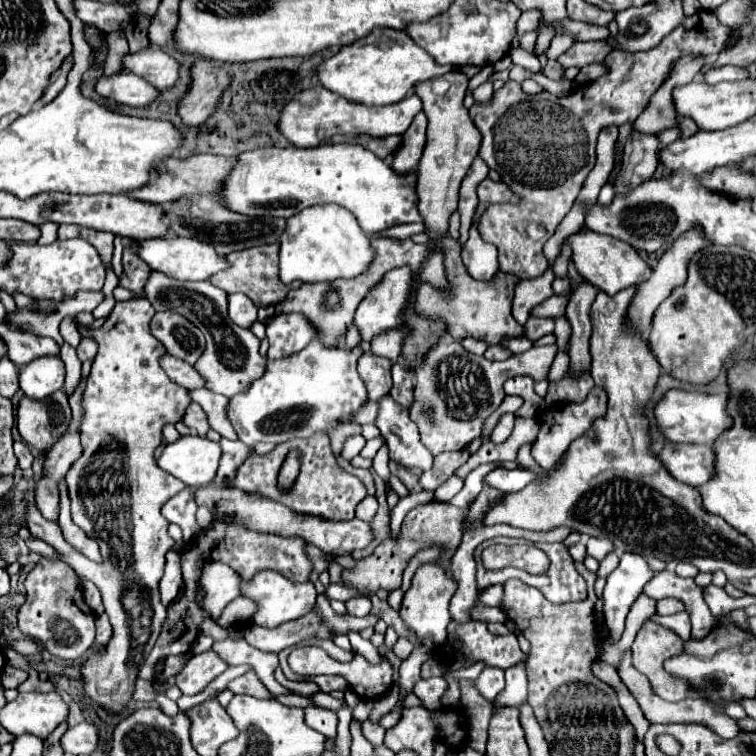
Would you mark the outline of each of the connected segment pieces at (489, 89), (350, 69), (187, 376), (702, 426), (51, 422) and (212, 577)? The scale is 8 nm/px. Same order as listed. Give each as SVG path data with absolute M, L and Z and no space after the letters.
M486 81L482 83L478 89L472 91L472 97L474 97L475 103L488 103L494 95L493 83Z
M376 27L370 31L370 35L354 41L348 47L342 47L334 57L326 59L318 67L318 77L326 89L350 101L362 101L368 105L392 105L402 101L416 83L436 79L452 69L454 65L436 63L432 55L428 55L408 37L406 31Z
M166 355L166 357L160 361L160 365L162 365L162 369L168 373L168 377L170 377L174 383L178 383L178 385L182 385L182 387L186 387L186 389L190 389L190 391L192 391L192 389L200 389L200 387L204 387L204 383L206 383L192 365L188 365L186 361L182 361L182 359L178 359L178 357Z
M668 391L662 401L656 405L656 419L662 435L672 443L694 443L712 445L724 431L734 425L732 415L728 413L728 393L696 393L696 391Z
M64 391L46 397L46 401L22 397L18 405L18 433L40 453L48 453L54 447L54 443L68 431L70 421L72 411Z
M210 561L202 573L200 579L200 605L206 607L210 617L216 621L216 617L222 615L224 607L240 595L238 591L240 577L234 569L230 569L226 563Z

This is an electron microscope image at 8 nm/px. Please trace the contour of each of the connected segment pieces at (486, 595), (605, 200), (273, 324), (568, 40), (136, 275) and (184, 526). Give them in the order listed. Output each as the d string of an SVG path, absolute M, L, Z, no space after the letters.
M501 584L493 585L483 590L479 595L479 601L487 606L499 607L503 595Z
M616 175L610 180L610 182L602 187L602 191L600 191L600 195L598 195L598 203L600 203L600 205L610 205L612 199L614 199L614 182L616 180Z
M292 313L272 317L266 327L266 335L270 339L270 349L266 357L274 361L302 351L312 339L316 339L316 329L302 315Z
M554 35L554 39L550 41L550 47L546 51L546 57L548 59L560 57L566 49L570 49L572 43L574 43L574 37L570 37L570 35Z
M130 241L124 247L122 267L124 267L124 273L122 273L120 281L118 281L118 285L132 291L138 297L142 293L142 289L144 289L146 277L150 275L150 267L138 257L138 241Z
M180 493L180 497L172 497L162 507L162 515L182 529L186 543L192 543L192 539L200 533L200 527L196 523L196 505L190 493Z

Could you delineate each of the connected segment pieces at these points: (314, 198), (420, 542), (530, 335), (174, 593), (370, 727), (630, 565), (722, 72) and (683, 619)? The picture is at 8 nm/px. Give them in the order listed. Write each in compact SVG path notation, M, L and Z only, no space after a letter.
M338 143L312 149L256 149L238 155L238 169L230 173L230 185L222 197L236 213L254 217L292 217L304 207L336 203L350 209L366 235L394 225L423 222L418 212L416 173L398 175L384 159L362 145Z
M426 503L426 505L418 505L416 509L412 509L402 527L400 527L400 537L398 539L386 539L382 541L372 555L360 559L354 567L344 569L342 571L342 585L358 589L360 593L375 593L378 589L385 589L391 592L400 587L402 583L402 573L408 565L408 561L416 555L416 551L428 547L428 545L438 545L442 547L442 553L434 559L436 565L440 565L444 571L448 571L448 563L452 553L456 551L456 547L462 541L462 529L460 529L460 521L464 517L466 509L458 509L446 503Z
M530 317L524 325L524 337L530 341L536 341L536 339L540 339L552 331L554 331L554 319L552 317L548 317L548 319Z
M170 550L165 557L164 577L160 581L160 599L168 607L174 601L178 601L184 589L184 579L180 571L180 553Z
M368 719L362 722L362 733L374 746L384 743L385 729L379 724L373 724Z
M624 553L620 557L620 565L608 575L608 583L602 591L604 601L604 623L614 641L622 637L624 619L628 615L630 605L642 593L644 585L650 581L654 571L648 567L642 555Z
M718 67L718 69L712 69L710 73L706 73L704 81L714 85L714 83L720 83L720 81L740 81L740 79L746 79L750 77L748 69L742 69L742 67Z
M682 611L682 613L676 613L676 615L671 616L655 614L651 617L651 620L660 625L664 625L664 627L676 629L676 633L678 633L682 639L690 637L690 617L688 617L688 613L686 613L686 611Z

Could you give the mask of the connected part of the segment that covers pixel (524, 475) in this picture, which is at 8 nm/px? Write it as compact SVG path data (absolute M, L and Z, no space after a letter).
M494 469L482 479L482 483L490 485L492 489L498 489L502 493L514 493L514 491L522 489L524 485L528 485L528 481L532 481L534 477L536 477L536 473L532 473L532 471Z

